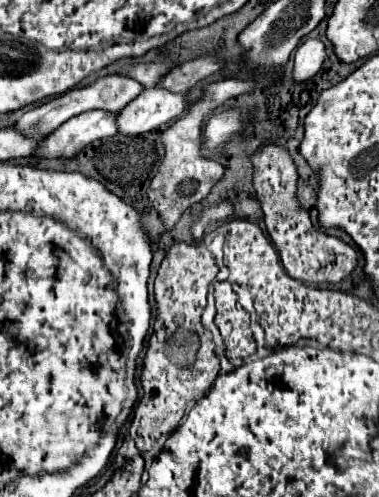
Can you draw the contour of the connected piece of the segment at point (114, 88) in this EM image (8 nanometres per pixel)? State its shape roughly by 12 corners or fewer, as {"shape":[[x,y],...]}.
{"shape":[[122,75],[100,77],[28,113],[46,133],[92,109],[122,109],[144,87]]}

